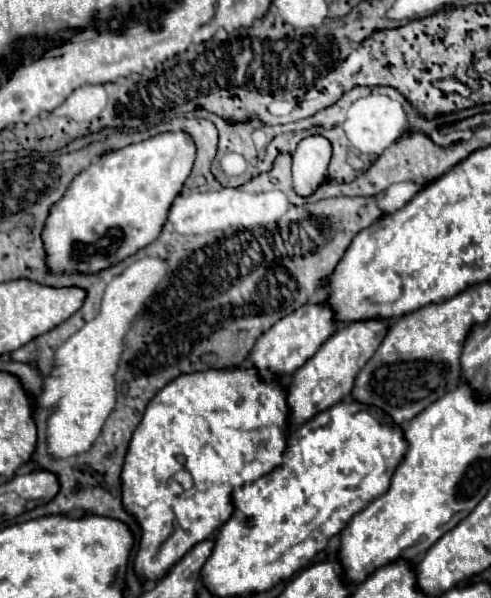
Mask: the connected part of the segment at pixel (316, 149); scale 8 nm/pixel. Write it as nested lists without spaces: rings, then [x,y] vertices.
[[[308,136],[304,138],[296,152],[292,162],[292,174],[294,174],[294,192],[302,198],[316,192],[316,188],[326,182],[326,170],[332,156],[330,142],[322,136]]]

